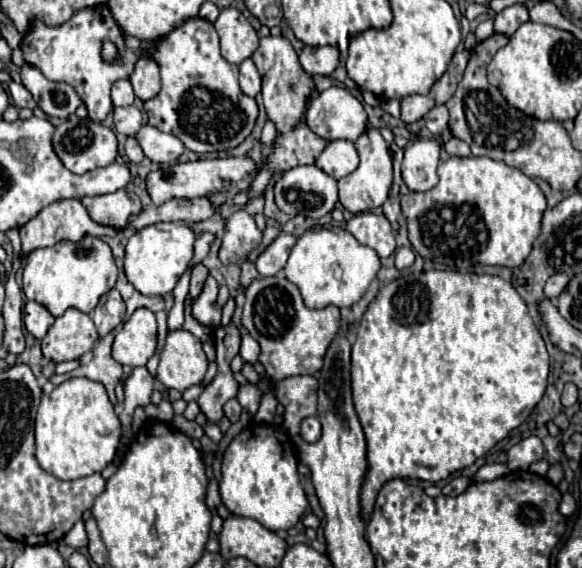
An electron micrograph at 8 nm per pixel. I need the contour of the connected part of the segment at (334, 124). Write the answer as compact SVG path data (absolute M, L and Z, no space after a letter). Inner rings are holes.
M344 87L322 91L306 111L308 127L326 141L346 139L356 141L368 125L368 115L362 103Z

